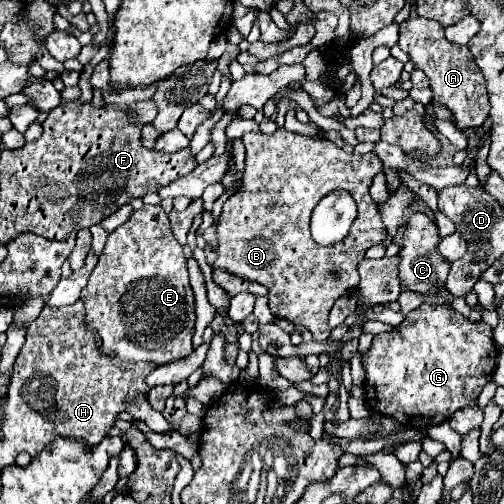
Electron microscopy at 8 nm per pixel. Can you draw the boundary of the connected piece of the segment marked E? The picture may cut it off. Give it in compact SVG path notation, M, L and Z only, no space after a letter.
M143 206L141 210L135 210L129 222L109 234L95 274L91 274L81 298L87 310L87 326L99 332L103 340L101 350L105 354L117 354L115 364L119 366L127 360L153 360L157 364L169 364L193 352L191 336L195 330L195 308L193 290L187 276L187 258L181 244L173 236L169 218L161 206Z

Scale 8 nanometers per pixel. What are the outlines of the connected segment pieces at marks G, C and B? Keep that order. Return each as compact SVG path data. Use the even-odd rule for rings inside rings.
M423 304L407 314L405 322L393 332L383 332L373 338L371 348L363 356L365 368L365 404L371 412L393 418L397 424L417 430L427 430L453 416L459 408L475 404L483 386L491 380L497 362L493 332L485 322L471 322L453 308Z
M421 212L413 214L409 228L405 228L403 242L401 242L403 248L399 252L399 256L401 256L399 278L401 278L403 290L417 292L417 294L435 294L445 288L451 264L439 256L439 252L437 252L439 242L441 242L441 236L439 236L435 222L427 214L421 214Z
M279 128L275 134L245 134L243 144L247 150L243 188L223 205L221 218L217 224L219 248L205 248L207 262L213 268L225 268L231 274L237 274L245 280L263 284L269 290L269 308L273 316L285 318L293 324L307 326L315 342L325 342L331 334L327 318L335 300L359 286L357 264L363 260L365 252L371 246L385 240L385 228L377 212L377 204L371 200L369 194L371 180L377 172L383 170L383 164L379 156L373 152L365 156L347 154L345 150L341 150L325 138L307 138L295 132L287 132L285 128ZM333 190L345 190L353 196L353 200L357 202L357 218L349 230L349 236L345 236L341 242L333 246L319 246L309 232L309 220L317 202Z

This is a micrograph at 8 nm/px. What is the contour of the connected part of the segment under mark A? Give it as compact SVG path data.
M417 16L407 18L399 26L399 48L409 52L417 68L429 76L433 100L451 110L457 130L479 128L485 122L491 108L489 92L483 84L483 74L479 72L479 68L475 68L475 60L471 60L471 52L467 52L467 46L451 44L445 38L443 26L439 26L435 20L423 20Z

